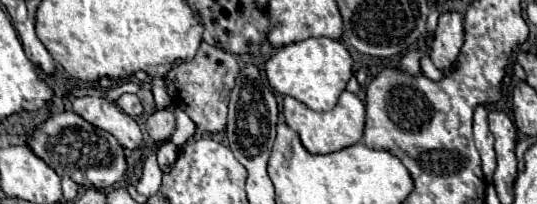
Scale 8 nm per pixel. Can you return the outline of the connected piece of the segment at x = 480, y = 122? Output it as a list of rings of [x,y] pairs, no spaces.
[[[483,105],[475,108],[473,135],[475,135],[475,145],[483,159],[483,173],[487,179],[491,179],[491,175],[495,171],[495,149],[493,149],[493,135],[487,129],[487,109]]]

